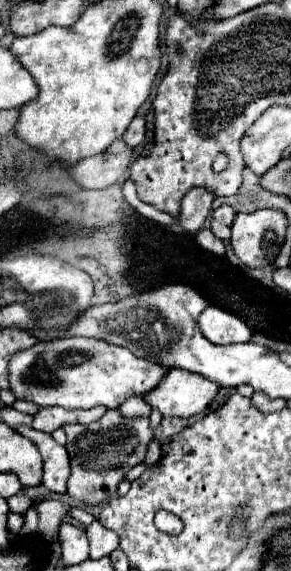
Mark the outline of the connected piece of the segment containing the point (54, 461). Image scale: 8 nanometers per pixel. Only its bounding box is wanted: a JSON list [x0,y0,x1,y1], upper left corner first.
[16,426,70,494]

